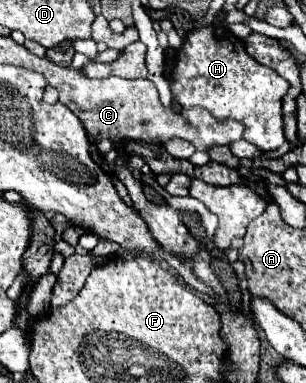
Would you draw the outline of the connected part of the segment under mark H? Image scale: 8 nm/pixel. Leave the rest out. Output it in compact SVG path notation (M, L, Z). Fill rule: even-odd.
M224 26L192 30L178 50L174 80L170 84L172 98L182 106L204 106L216 118L240 120L246 126L244 140L262 150L274 150L284 142L282 98L288 90L288 82L272 68L250 58L242 46L242 40Z

